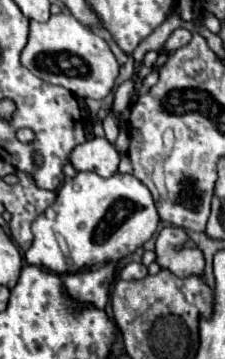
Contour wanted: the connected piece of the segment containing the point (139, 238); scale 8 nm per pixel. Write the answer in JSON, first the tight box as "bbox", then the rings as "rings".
{"bbox":[25,172,159,274],"rings":[[[79,172],[75,178],[63,182],[57,190],[55,202],[33,222],[33,244],[25,252],[27,264],[35,264],[57,274],[73,274],[85,266],[105,264],[121,260],[141,248],[157,230],[159,214],[155,210],[155,202],[151,192],[133,176],[133,174],[113,174],[111,178],[101,178],[95,172]]]}

